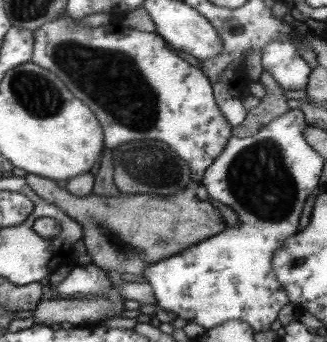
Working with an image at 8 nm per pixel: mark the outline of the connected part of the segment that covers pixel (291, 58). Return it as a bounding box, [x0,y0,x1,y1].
[262,40,310,90]

